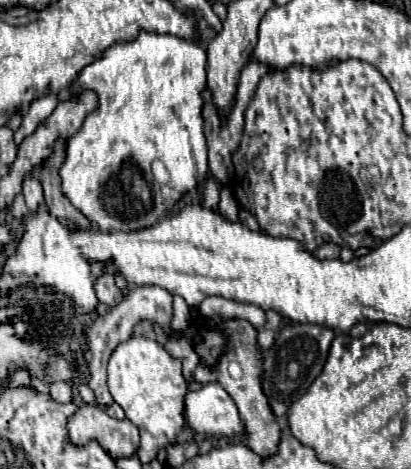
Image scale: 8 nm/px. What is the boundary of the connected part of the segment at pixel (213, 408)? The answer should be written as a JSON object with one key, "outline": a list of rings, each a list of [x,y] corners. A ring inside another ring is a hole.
{"outline":[[[218,382],[190,390],[184,398],[184,418],[196,434],[240,436],[244,434],[238,408]]]}

